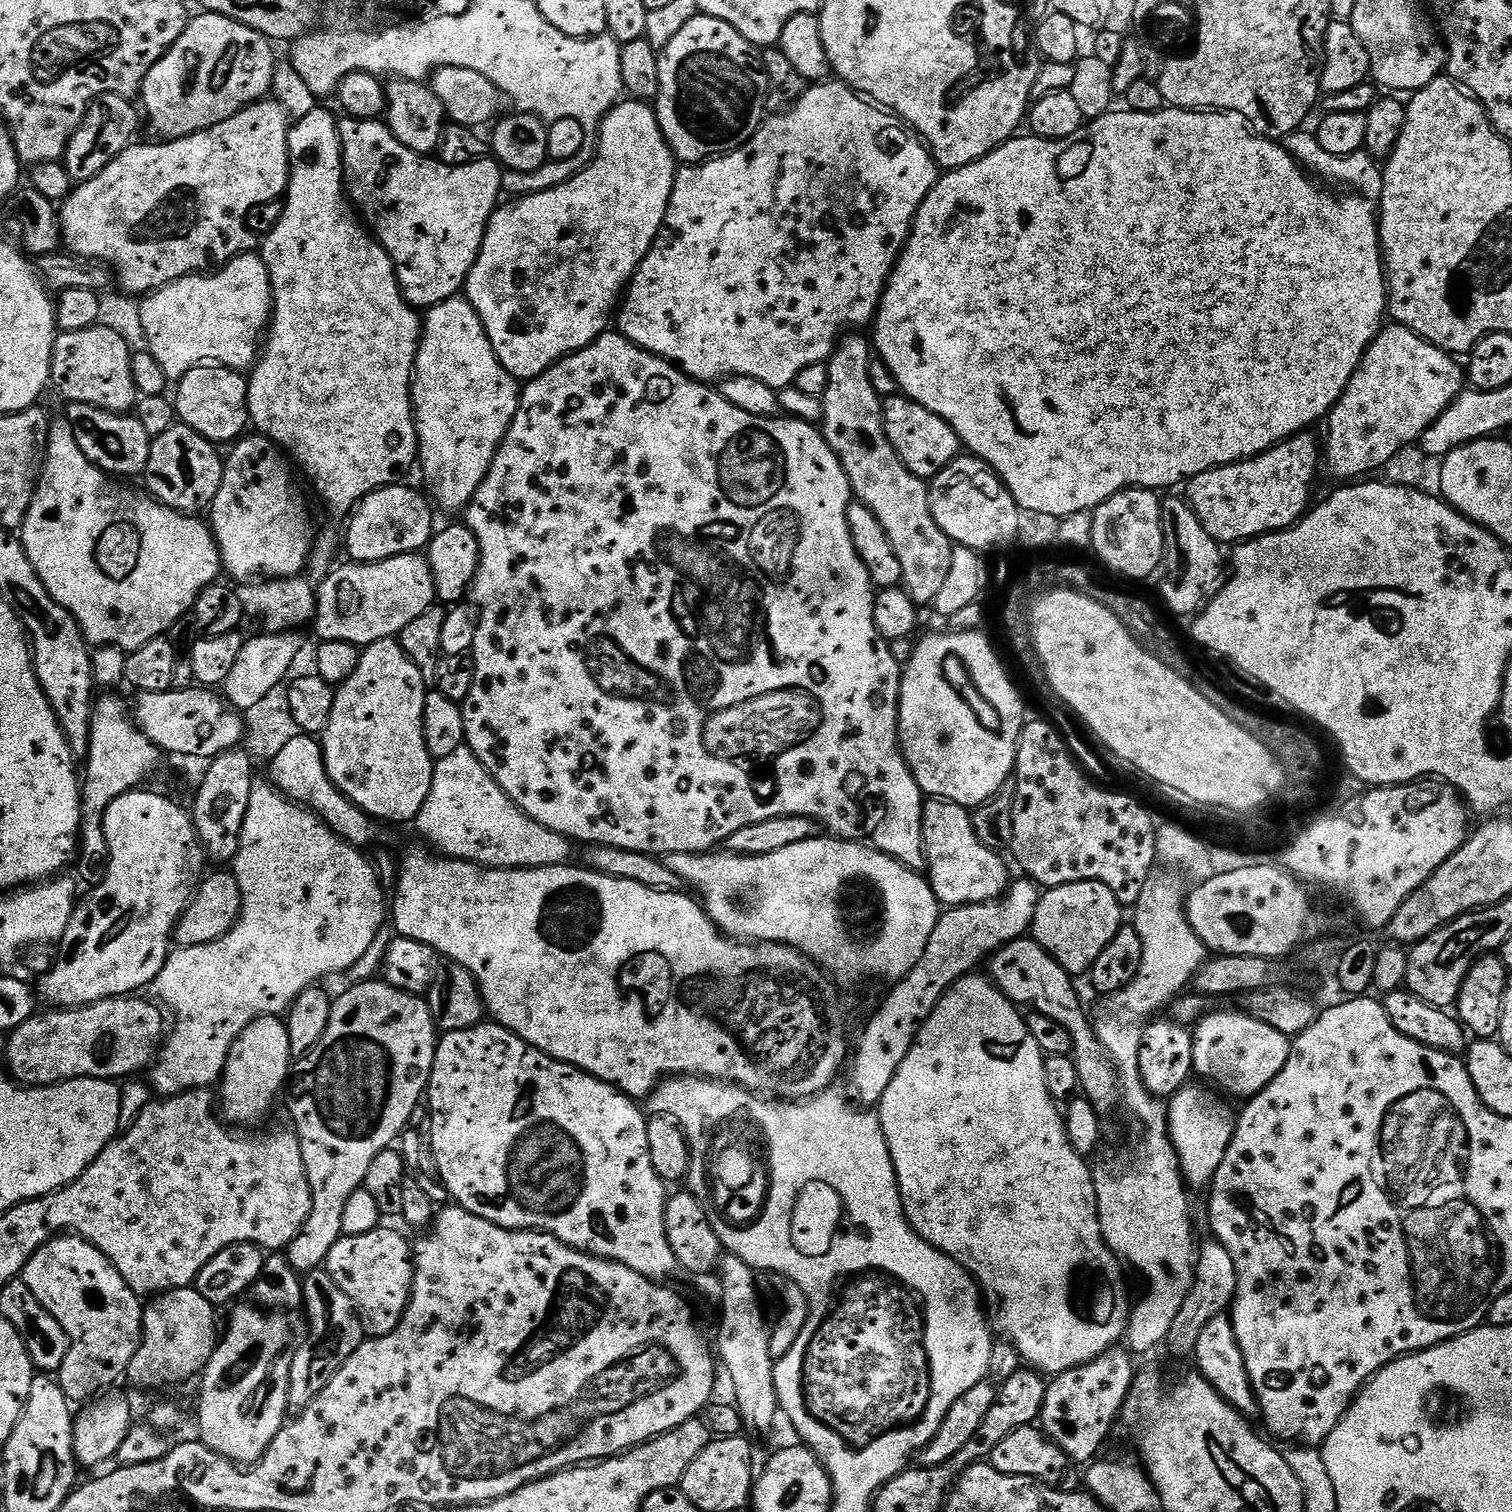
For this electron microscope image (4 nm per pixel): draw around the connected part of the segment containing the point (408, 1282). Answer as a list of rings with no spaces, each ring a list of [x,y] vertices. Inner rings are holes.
[[[387,1226],[370,1234],[340,1237],[330,1250],[326,1270],[342,1286],[346,1298],[356,1307],[363,1335],[368,1338],[393,1332],[408,1308],[412,1296],[412,1282],[416,1279],[414,1248],[404,1236],[391,1232]]]

